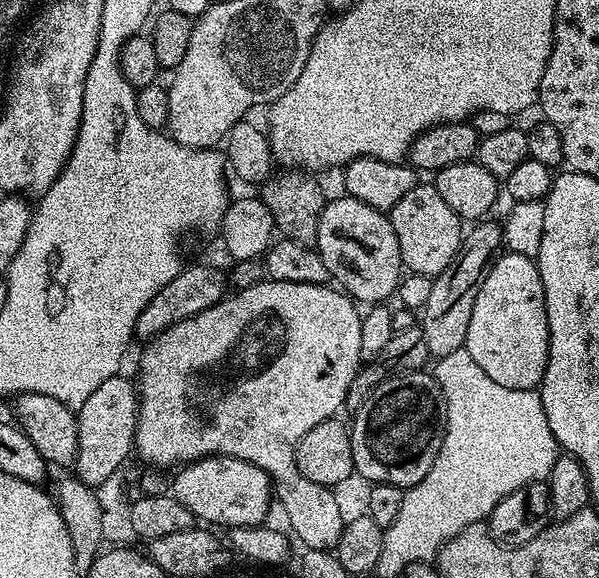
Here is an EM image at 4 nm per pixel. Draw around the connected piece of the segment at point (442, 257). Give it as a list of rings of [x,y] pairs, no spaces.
[[[434,184],[413,187],[404,198],[389,211],[393,232],[397,236],[400,263],[412,274],[434,276],[445,272],[458,256],[465,242],[465,226],[453,208],[445,204],[441,192]]]

